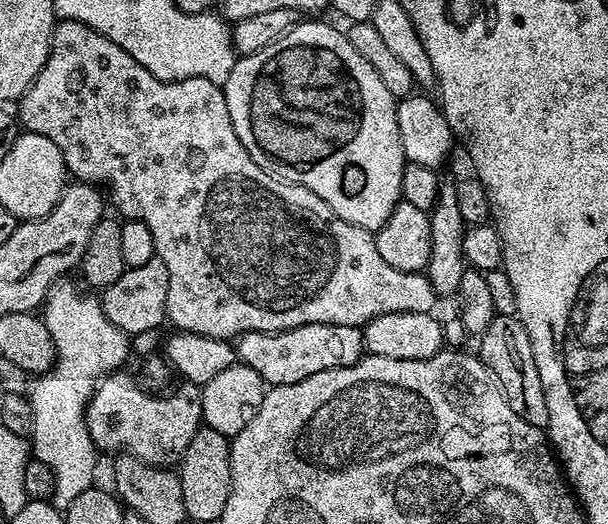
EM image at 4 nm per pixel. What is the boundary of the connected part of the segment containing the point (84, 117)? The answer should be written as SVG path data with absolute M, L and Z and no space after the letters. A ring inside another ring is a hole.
M60 20L57 23L56 29L52 32L52 52L48 55L48 61L43 70L38 74L35 82L24 91L23 96L18 101L18 120L27 131L34 134L42 134L42 138L50 138L50 142L54 142L54 146L58 146L58 150L62 150L62 158L64 165L68 167L69 173L77 181L85 184L94 184L101 189L106 190L107 199L121 212L119 215L124 220L137 220L143 222L150 230L150 234L154 234L154 246L156 247L156 259L166 262L166 270L170 273L170 290L166 290L166 320L173 329L189 332L190 334L198 334L206 338L214 338L215 340L231 341L233 338L239 338L246 332L285 332L291 328L298 326L306 326L307 324L337 324L338 326L354 326L360 328L371 322L374 318L378 318L382 314L402 314L403 312L432 312L435 309L435 304L438 303L438 297L434 286L430 286L427 275L424 272L407 272L406 270L394 270L394 266L390 266L382 259L382 254L378 254L378 246L376 245L375 235L369 229L362 226L354 226L350 222L346 222L342 218L338 218L338 214L334 214L334 210L330 210L330 206L326 206L326 202L322 202L322 198L318 198L318 194L314 194L310 190L306 190L300 184L290 184L286 180L280 179L278 176L271 176L266 170L262 170L262 166L258 166L258 162L254 162L254 158L250 158L250 154L246 150L246 146L242 146L242 142L238 138L238 134L234 134L234 122L230 122L230 110L226 110L226 98L221 85L210 82L206 78L186 78L185 80L159 80L154 78L154 74L150 74L150 70L146 70L146 66L142 66L138 62L134 62L134 58L130 58L130 54L126 54L126 50L122 50L122 46L118 46L114 42L110 42L110 38L106 38L102 34L98 34L90 26L86 26L82 22L74 22L73 20Z

